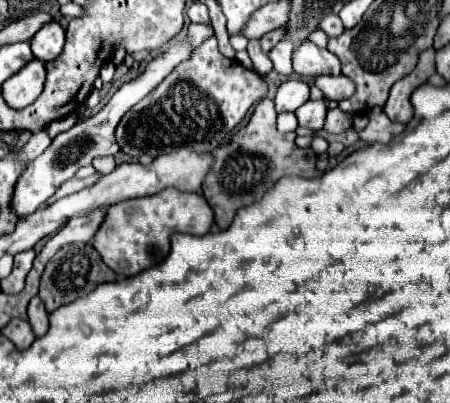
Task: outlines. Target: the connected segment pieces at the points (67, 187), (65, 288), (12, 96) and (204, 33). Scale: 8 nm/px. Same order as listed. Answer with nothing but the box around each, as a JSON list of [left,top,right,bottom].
[[47,172,101,204],[39,244,117,312],[1,58,47,110],[189,24,213,46]]

